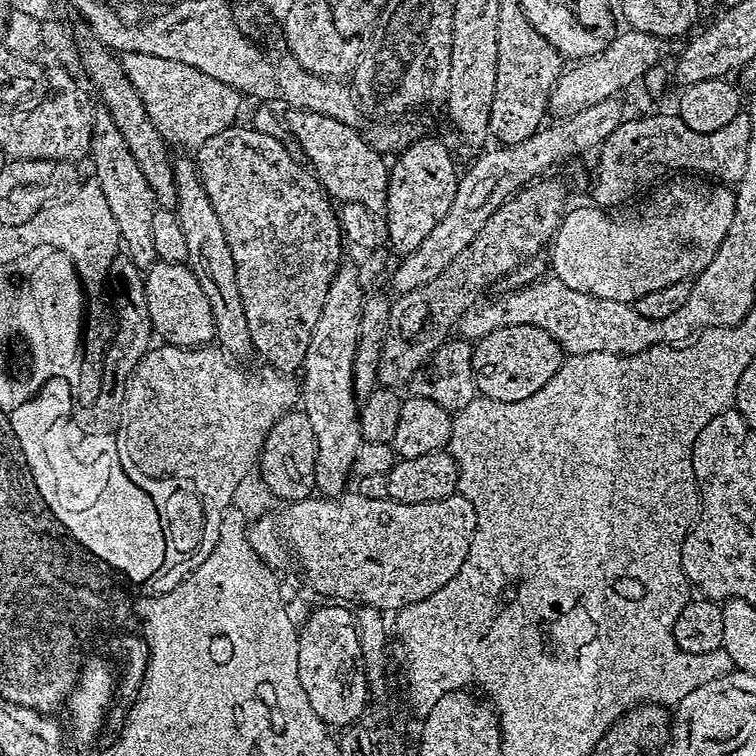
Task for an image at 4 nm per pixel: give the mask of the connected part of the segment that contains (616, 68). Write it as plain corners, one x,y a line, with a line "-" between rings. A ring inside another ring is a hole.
631,30
617,31
616,37
608,45
606,50
602,50
596,56
588,60
577,60
571,66
565,67
561,71
560,77
556,79
556,85
552,87
552,93
548,99
548,112
556,115
556,118
567,118
575,112
585,112
594,102
602,102
606,98
623,93
623,88
628,88
632,83
643,81
644,76
654,67
655,64
667,61
667,56
671,54
673,45
667,40
650,34
642,34

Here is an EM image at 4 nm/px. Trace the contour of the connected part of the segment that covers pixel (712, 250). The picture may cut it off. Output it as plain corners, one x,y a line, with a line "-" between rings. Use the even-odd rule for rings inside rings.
692,174
664,183
651,189
648,195
652,196
645,195
619,210
587,206
576,208
573,212
565,211
560,228
550,244
555,279
570,286
570,290
578,290
594,298
635,302
654,290
674,286
674,282
692,280
706,270
734,222
736,192
723,182
697,178

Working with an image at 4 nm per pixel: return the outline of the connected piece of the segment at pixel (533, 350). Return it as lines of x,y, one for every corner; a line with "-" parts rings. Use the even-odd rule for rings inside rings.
502,326
486,334
481,340
475,341
472,349
474,358
474,378
476,391
479,395
497,400
498,402
522,402
522,398
530,398
530,394
538,394
554,374
564,365
566,353
564,347
546,330
538,330
538,326

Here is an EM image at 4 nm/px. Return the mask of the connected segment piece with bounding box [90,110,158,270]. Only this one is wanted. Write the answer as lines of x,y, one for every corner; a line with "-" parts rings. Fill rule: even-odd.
104,110
96,112
92,127
91,160
96,167
95,183
99,184
102,194
106,194
106,202
110,202
110,214
114,214
114,222
118,222
123,251
141,270
153,268
158,262
150,235
158,207
156,195
154,190
150,190
150,182
146,182
146,174
142,174
140,165
134,160
126,138
122,138
122,130
118,130
114,118

